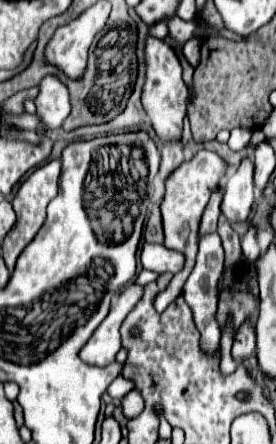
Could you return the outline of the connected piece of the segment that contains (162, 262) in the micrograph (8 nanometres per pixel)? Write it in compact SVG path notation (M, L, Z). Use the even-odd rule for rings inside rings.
M144 244L140 262L144 270L152 270L158 274L164 274L164 272L176 274L184 268L186 256L182 252L166 248L164 244Z

